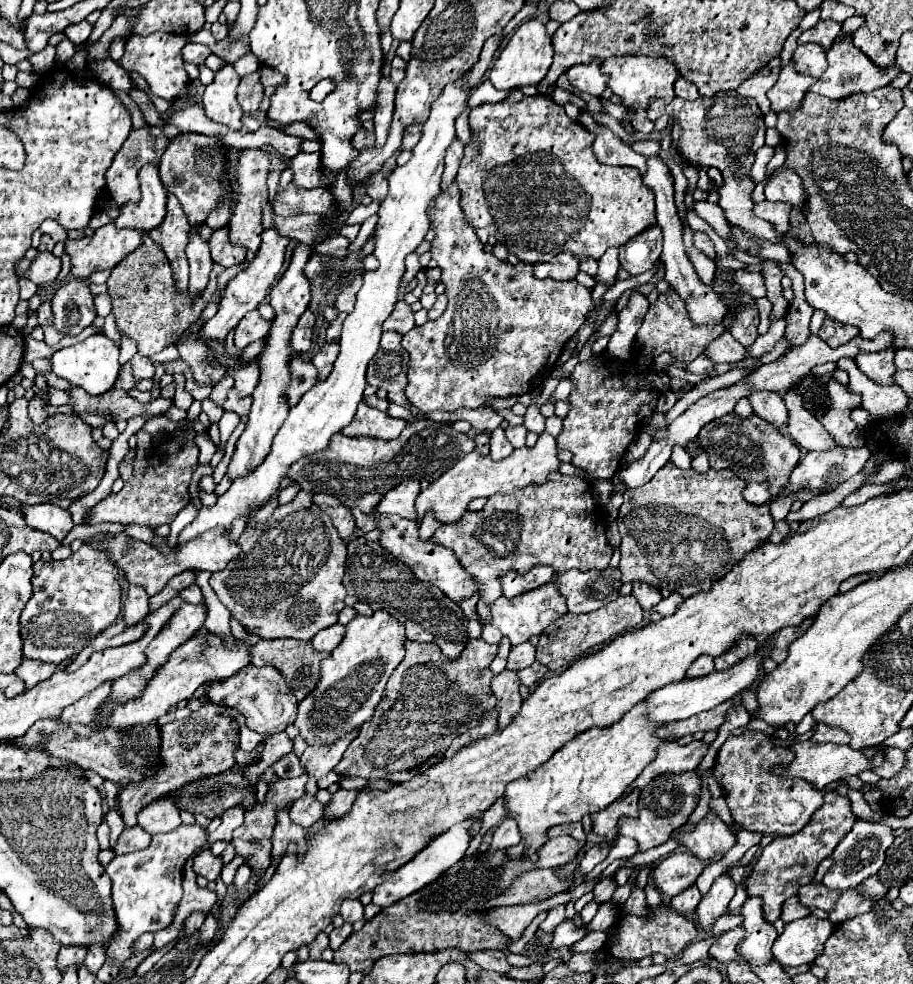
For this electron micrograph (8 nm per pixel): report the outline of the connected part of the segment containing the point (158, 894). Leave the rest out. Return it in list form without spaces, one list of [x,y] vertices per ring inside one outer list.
[[[178,826],[166,834],[154,834],[152,844],[146,850],[114,856],[106,866],[112,878],[112,904],[118,922],[116,934],[106,942],[106,956],[116,962],[124,962],[132,956],[134,942],[146,932],[158,932],[168,928],[174,918],[174,906],[182,898],[182,868],[186,858],[200,848],[208,838],[208,832],[196,826]]]

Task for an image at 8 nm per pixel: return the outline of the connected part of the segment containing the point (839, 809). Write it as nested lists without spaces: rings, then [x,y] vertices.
[[[836,790],[824,794],[824,804],[820,810],[812,814],[812,820],[794,836],[778,836],[774,838],[760,854],[756,864],[752,866],[750,876],[746,878],[746,894],[762,898],[762,910],[766,922],[774,924],[780,918],[782,902],[790,896],[798,894],[798,888],[812,882],[818,864],[832,854],[838,842],[850,832],[856,816],[852,812],[848,796],[840,796]]]

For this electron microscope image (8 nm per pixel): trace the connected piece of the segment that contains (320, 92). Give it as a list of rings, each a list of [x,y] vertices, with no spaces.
[[[330,78],[320,80],[320,82],[310,90],[310,98],[312,98],[314,102],[322,102],[332,90],[334,90],[334,80],[330,80]]]

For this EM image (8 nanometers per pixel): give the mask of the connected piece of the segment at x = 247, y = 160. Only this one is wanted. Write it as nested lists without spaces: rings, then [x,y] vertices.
[[[244,150],[238,158],[236,166],[236,206],[230,218],[230,244],[244,246],[254,256],[260,248],[260,232],[262,232],[262,206],[268,202],[268,188],[266,188],[266,174],[270,168],[270,156],[264,150]]]

